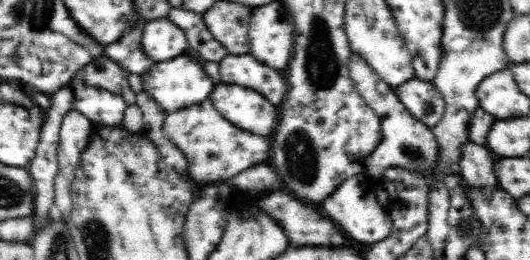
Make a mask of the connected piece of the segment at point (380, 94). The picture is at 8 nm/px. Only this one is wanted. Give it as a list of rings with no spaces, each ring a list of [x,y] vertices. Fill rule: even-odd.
[[[352,53],[349,72],[354,87],[364,98],[366,105],[374,110],[380,118],[382,139],[375,147],[370,159],[366,159],[366,172],[374,180],[378,180],[383,171],[392,166],[400,166],[408,171],[420,172],[432,187],[435,177],[439,175],[440,150],[439,143],[432,133],[431,127],[416,119],[406,106],[397,98],[394,89],[388,85],[358,54]]]

